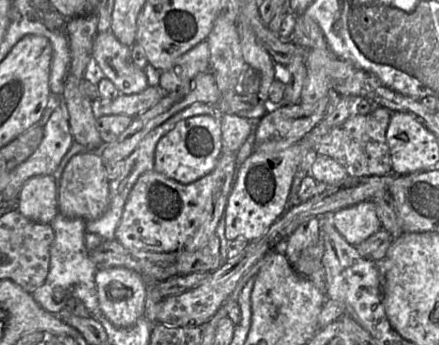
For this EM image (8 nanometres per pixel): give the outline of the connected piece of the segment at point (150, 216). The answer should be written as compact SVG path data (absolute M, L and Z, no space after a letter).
M152 170L141 175L125 203L115 240L126 248L153 252L177 252L211 212L215 181L212 172L190 184L181 184Z

